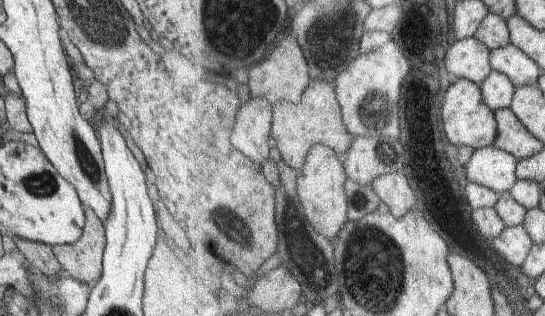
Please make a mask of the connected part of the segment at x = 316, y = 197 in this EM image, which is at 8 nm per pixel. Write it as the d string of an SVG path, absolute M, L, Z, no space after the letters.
M316 145L308 157L308 164L303 166L302 170L299 169L299 173L299 187L311 221L320 232L333 240L350 220L350 197L347 184L351 176L343 155L331 146Z

